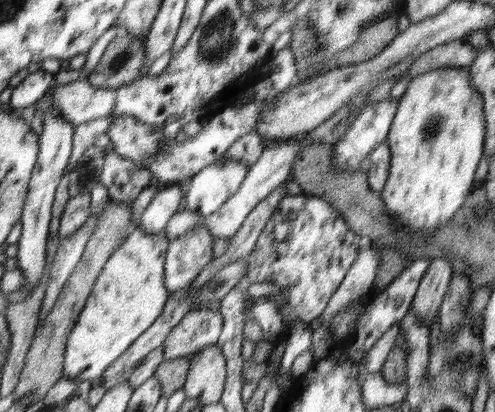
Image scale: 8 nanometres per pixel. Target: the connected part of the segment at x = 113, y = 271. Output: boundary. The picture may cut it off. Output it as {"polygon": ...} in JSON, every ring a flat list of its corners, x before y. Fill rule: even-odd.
{"polygon":[[138,227,108,258,102,272,98,275,88,302,81,310,80,320,77,321,73,332,69,334,63,377,74,379,77,384,84,380,100,380,106,367,124,354,134,339,137,339,160,316,169,296,164,288,165,254,169,241,164,233,145,234,142,228]]}

